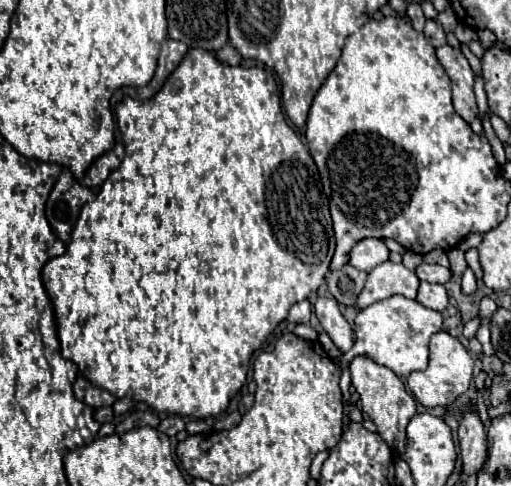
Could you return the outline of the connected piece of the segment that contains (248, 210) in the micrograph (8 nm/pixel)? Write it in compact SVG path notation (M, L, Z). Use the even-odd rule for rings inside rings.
M202 48L188 50L178 68L164 82L162 90L150 100L134 100L126 96L116 106L116 122L126 150L122 164L102 184L96 200L82 208L66 252L52 258L42 270L42 280L46 292L50 294L50 300L54 302L54 312L58 318L62 356L72 360L90 382L94 380L94 384L112 392L116 398L132 396L134 400L150 404L158 412L172 412L196 418L218 416L226 410L230 398L246 382L254 350L260 348L266 336L288 316L290 306L296 304L296 292L290 282L290 276L296 274L296 264L324 264L324 276L330 268L328 250L334 238L334 230L328 210L328 198L322 192L318 168L308 148L302 144L302 140L284 118L280 90L274 74L266 68L222 64L214 52ZM80 320L84 320L84 326L78 324Z

